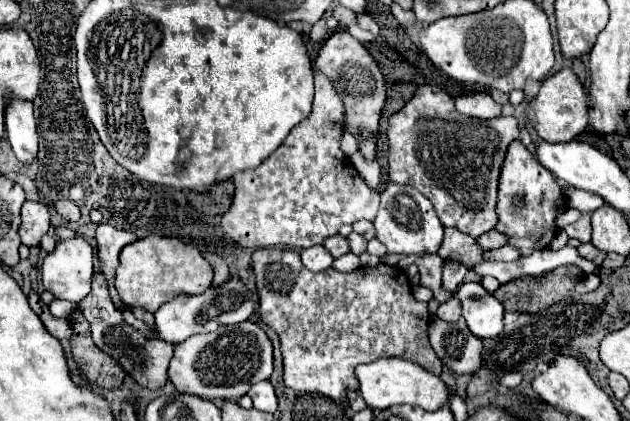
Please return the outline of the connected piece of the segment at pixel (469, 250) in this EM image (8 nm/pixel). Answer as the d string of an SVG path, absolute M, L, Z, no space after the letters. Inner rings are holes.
M446 228L446 238L438 250L438 256L462 262L470 268L470 266L482 262L482 248L476 244L476 240L472 236L462 234L456 228Z

